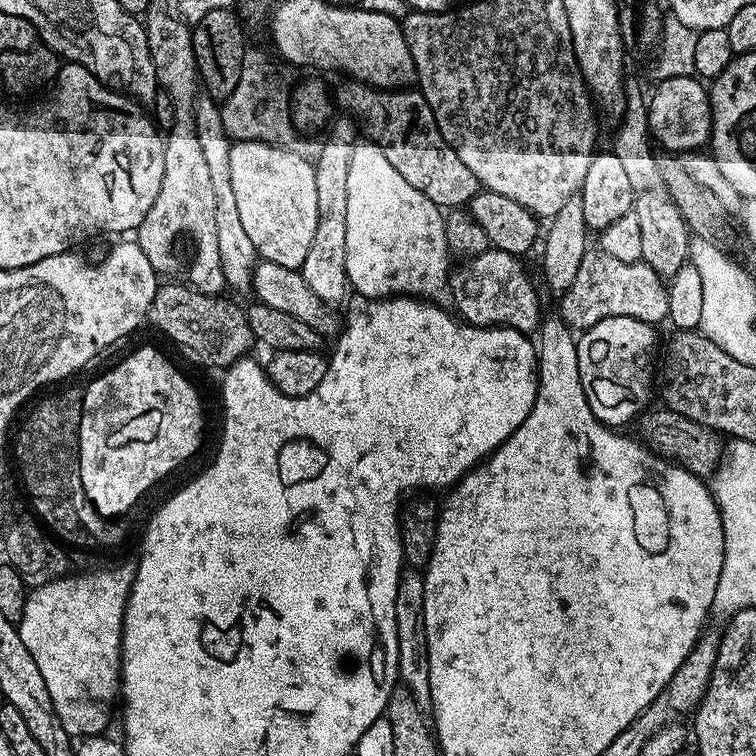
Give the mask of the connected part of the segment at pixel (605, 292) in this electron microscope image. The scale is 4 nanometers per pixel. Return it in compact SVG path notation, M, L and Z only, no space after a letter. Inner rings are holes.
M599 250L586 252L578 267L578 274L559 300L558 315L572 330L585 330L604 318L619 316L660 326L670 316L668 284L658 274L654 274L650 266L646 266L643 260L621 262L611 254Z

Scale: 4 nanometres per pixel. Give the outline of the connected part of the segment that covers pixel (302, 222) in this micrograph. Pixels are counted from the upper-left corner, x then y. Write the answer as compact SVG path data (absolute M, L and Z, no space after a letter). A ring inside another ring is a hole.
M238 140L231 145L230 181L234 190L235 205L238 206L239 221L247 237L254 244L260 260L269 260L283 268L300 269L306 262L314 229L318 226L318 193L314 182L316 165L300 152L278 144L267 144L261 140Z

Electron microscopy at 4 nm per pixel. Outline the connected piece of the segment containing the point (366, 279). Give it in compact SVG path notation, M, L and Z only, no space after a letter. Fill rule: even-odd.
M367 138L357 141L352 148L350 165L348 165L348 174L346 176L346 196L346 274L348 275L351 291L356 291L355 295L357 297L369 300L383 300L390 296L410 296L423 298L441 306L447 305L450 300L450 289L448 287L450 268L447 268L448 260L450 261L450 253L446 242L446 230L444 229L444 222L441 216L442 209L434 202L430 202L430 198L426 198L426 194L422 194L420 190L415 190L414 186L409 184L406 178L402 178L402 174L394 169L394 166L387 160L381 148Z

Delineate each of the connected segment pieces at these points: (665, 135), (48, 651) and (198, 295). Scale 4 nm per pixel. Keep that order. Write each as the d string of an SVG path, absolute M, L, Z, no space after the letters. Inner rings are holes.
M694 76L672 77L659 81L656 86L656 92L651 96L648 102L648 124L651 137L658 141L663 149L674 152L697 151L705 147L711 139L712 131L712 111L711 99L707 89L697 81Z
M131 557L113 570L94 570L74 576L69 574L33 589L17 628L22 644L30 651L30 656L34 658L46 681L46 688L63 729L70 737L83 738L103 735L108 730L114 698L116 696L117 699L120 684L122 622L129 592L137 576L137 559Z
M187 283L164 284L157 287L147 319L164 336L180 347L180 352L200 368L227 370L236 360L243 360L254 348L247 311L220 294L198 292Z

